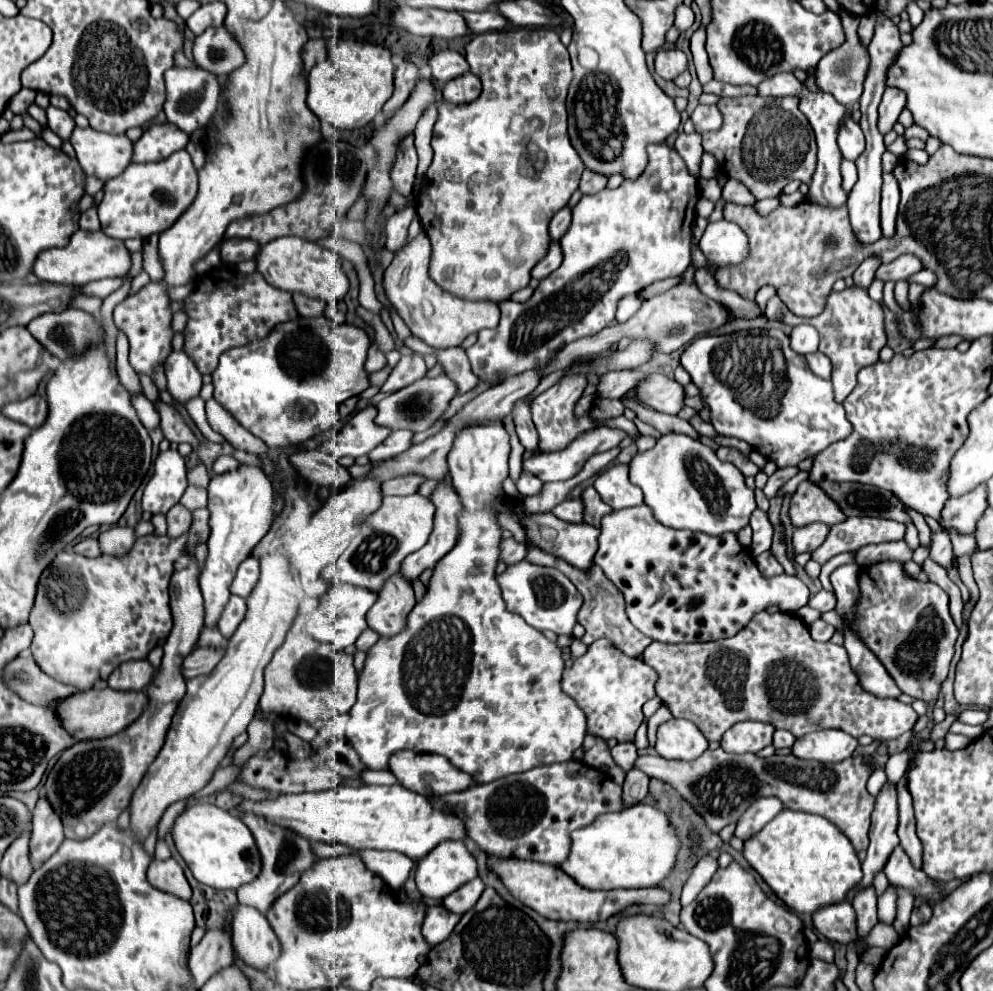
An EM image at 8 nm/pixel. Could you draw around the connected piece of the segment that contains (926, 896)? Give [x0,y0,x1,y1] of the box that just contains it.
[883,846,949,904]

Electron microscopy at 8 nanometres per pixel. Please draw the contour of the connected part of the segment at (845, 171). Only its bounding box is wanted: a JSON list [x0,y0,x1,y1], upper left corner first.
[841,160,857,192]

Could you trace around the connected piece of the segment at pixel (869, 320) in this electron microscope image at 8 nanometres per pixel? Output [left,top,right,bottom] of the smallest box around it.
[765,288,885,402]

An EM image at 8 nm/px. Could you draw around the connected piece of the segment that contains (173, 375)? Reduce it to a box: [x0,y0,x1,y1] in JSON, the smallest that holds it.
[165,350,201,404]

